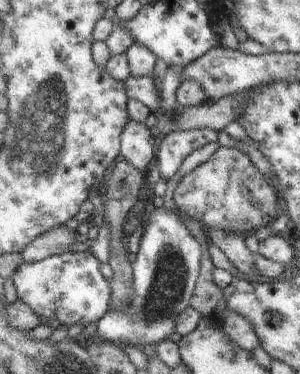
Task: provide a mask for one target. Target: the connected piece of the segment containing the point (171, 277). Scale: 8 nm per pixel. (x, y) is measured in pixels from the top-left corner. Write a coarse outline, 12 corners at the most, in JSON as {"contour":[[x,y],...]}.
{"contour":[[176,212],[148,213],[126,310],[96,338],[154,344],[190,306],[201,246]]}

